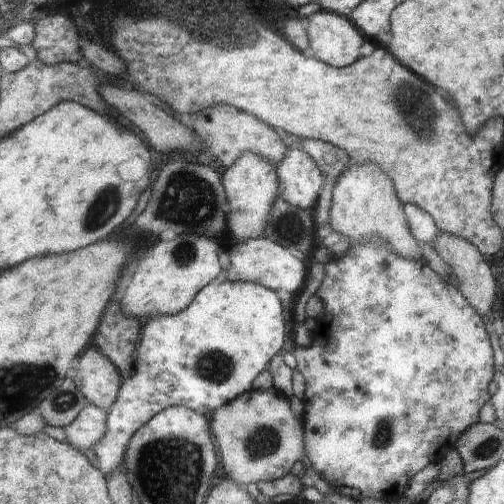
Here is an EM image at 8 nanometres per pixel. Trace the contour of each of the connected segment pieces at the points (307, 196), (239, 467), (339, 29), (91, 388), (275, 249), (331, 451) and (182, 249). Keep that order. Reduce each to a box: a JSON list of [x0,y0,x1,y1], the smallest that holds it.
[[278,149,324,210],[212,386,304,486],[305,11,364,68],[76,345,124,413],[228,238,306,295],[294,240,494,502],[122,234,224,321]]

